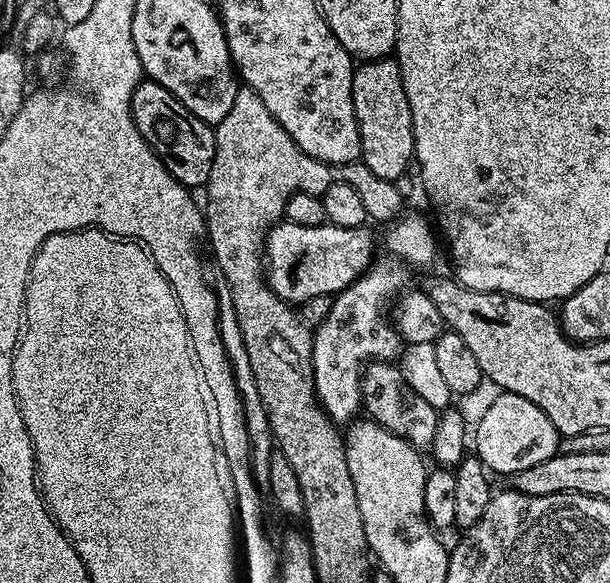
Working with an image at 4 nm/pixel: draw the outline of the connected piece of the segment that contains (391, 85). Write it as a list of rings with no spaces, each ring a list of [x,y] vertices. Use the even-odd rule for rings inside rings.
[[[395,59],[357,63],[352,74],[352,101],[356,121],[360,123],[360,160],[371,172],[378,174],[378,178],[396,181],[409,171],[408,163],[413,163],[416,143],[410,102]]]

